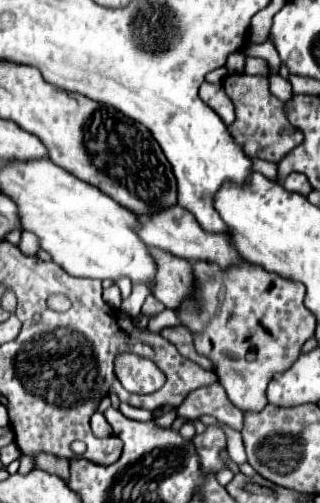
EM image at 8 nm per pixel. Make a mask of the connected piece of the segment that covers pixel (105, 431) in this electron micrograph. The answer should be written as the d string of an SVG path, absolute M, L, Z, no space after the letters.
M96 411L96 413L92 415L92 419L90 419L90 425L92 425L92 431L94 431L96 435L104 435L104 437L112 435L110 423L104 419L104 415L102 415L100 411Z

